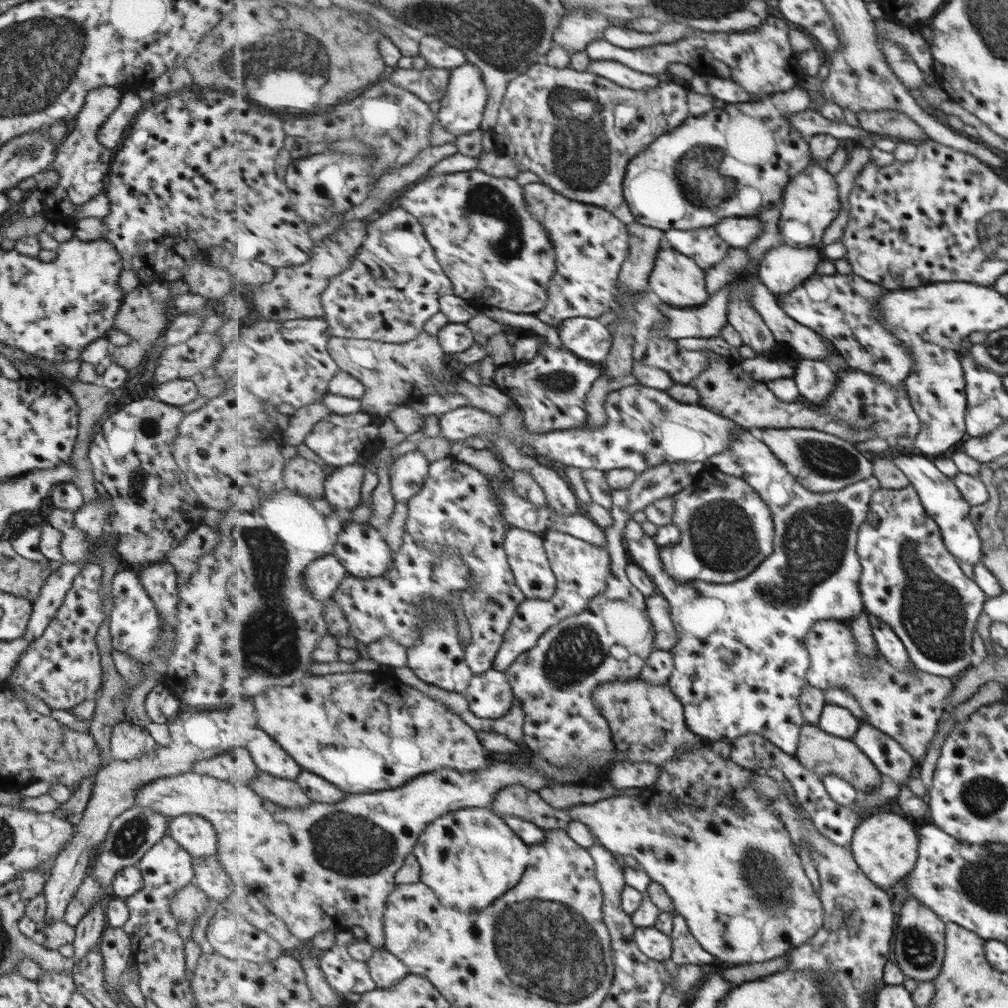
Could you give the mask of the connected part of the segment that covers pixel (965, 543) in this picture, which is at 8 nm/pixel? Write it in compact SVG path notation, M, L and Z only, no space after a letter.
M893 454L892 462L907 477L909 485L916 489L920 497L920 503L927 509L928 515L933 517L933 520L936 520L937 524L940 525L948 551L953 553L957 560L962 560L967 564L973 565L982 560L985 552L980 546L980 538L976 528L968 518L968 510L971 506L961 498L960 492L952 479L937 470L932 464L932 458L921 455L908 454L908 456L903 456L903 454Z

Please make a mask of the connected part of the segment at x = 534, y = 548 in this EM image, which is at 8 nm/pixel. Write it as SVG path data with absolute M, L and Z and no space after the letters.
M509 527L504 542L505 550L508 553L508 561L512 565L517 584L521 587L522 592L526 594L528 601L543 602L544 600L551 600L553 595L556 594L558 578L556 573L553 572L544 539L536 532Z

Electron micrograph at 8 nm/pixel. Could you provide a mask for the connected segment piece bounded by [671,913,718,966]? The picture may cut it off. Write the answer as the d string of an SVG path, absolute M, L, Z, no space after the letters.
M677 913L674 918L674 930L671 935L673 940L672 959L680 966L684 964L706 965L718 960L716 956L707 952L693 937L686 918Z

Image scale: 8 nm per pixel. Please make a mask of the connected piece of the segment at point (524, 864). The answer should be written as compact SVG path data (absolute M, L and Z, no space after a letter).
M470 807L449 812L425 829L414 848L414 855L422 867L420 881L429 885L444 904L460 908L463 912L483 909L492 905L506 892L515 888L528 872L532 846L523 840L489 807Z

